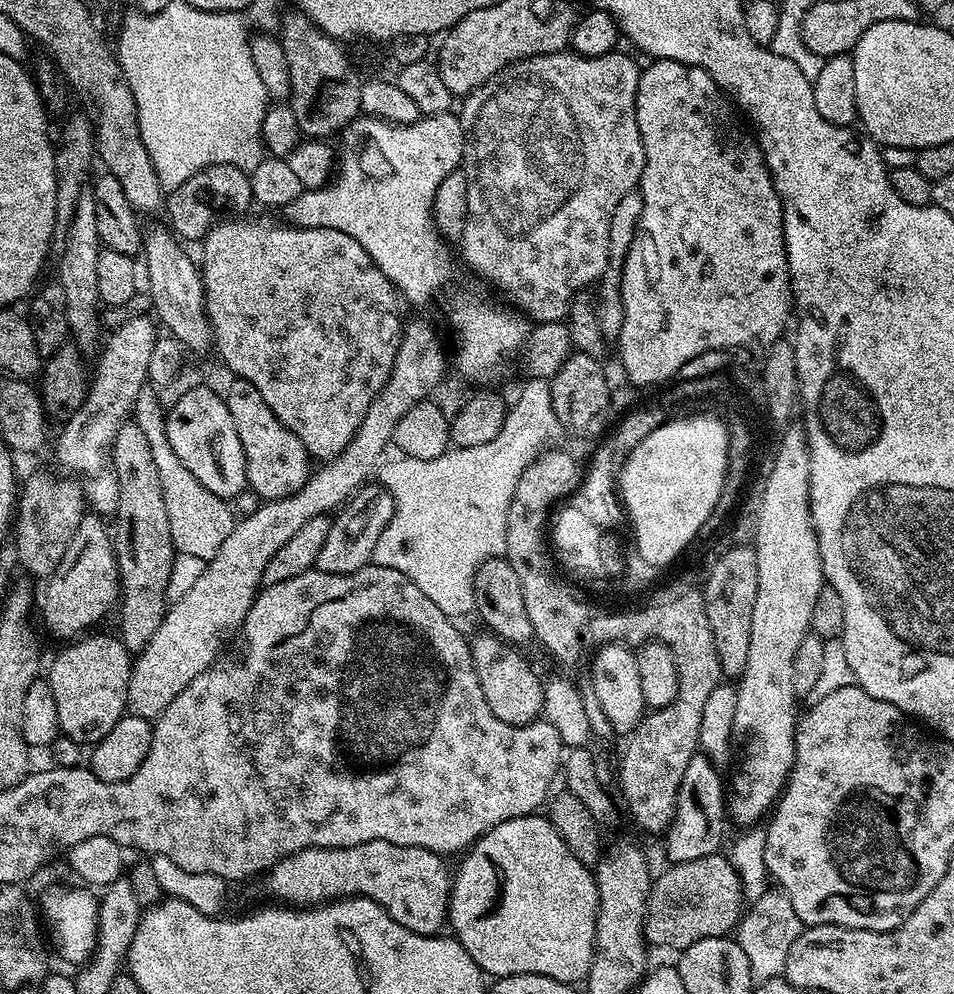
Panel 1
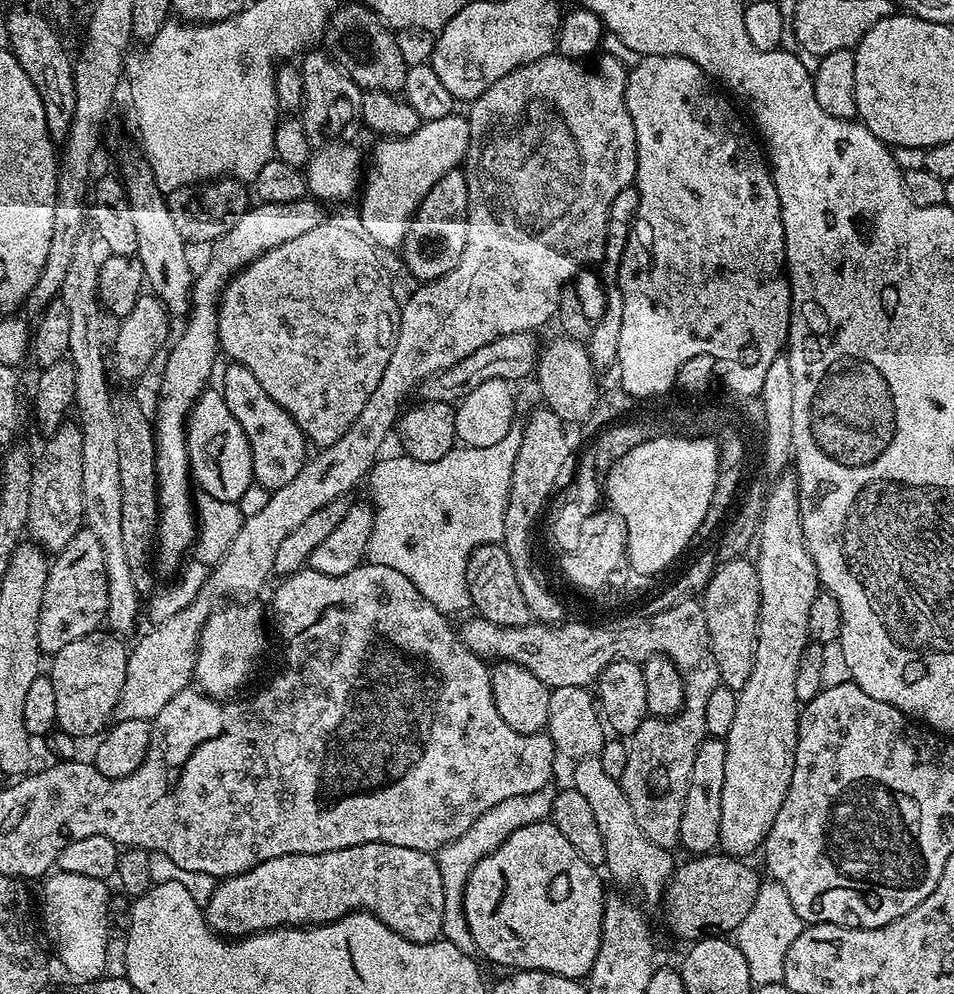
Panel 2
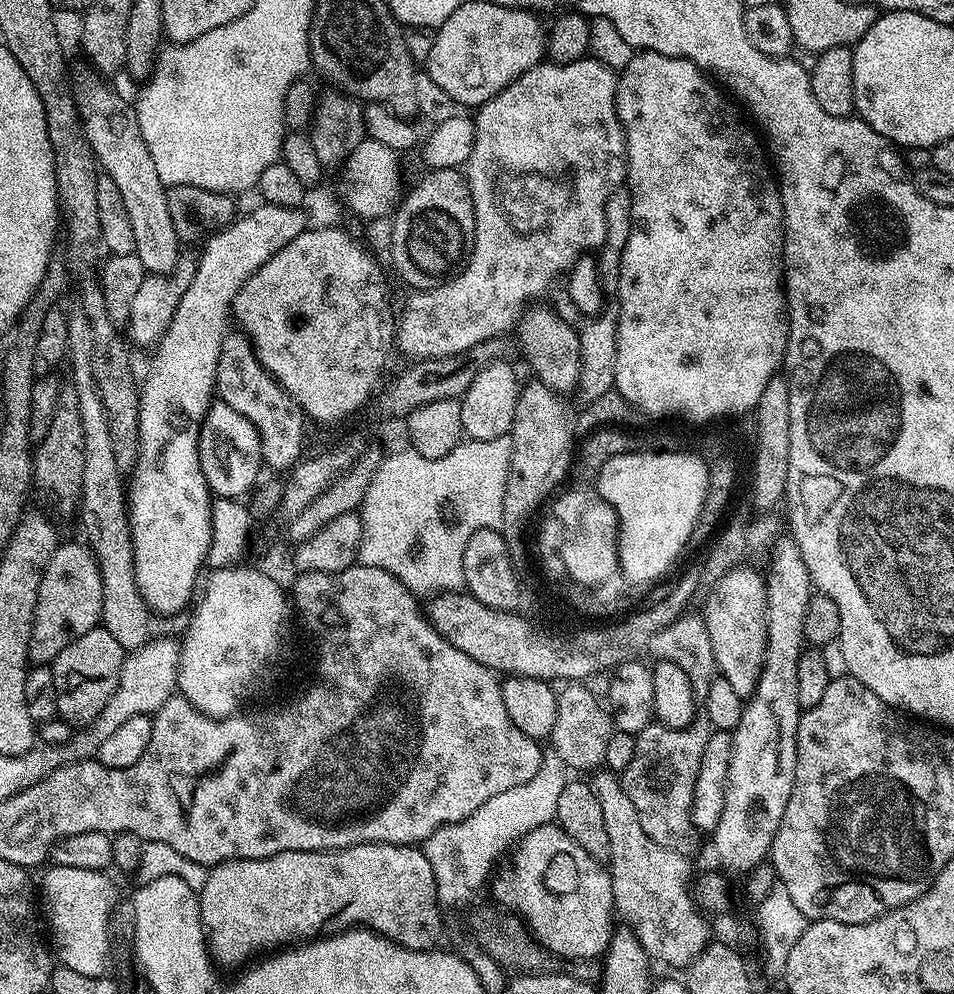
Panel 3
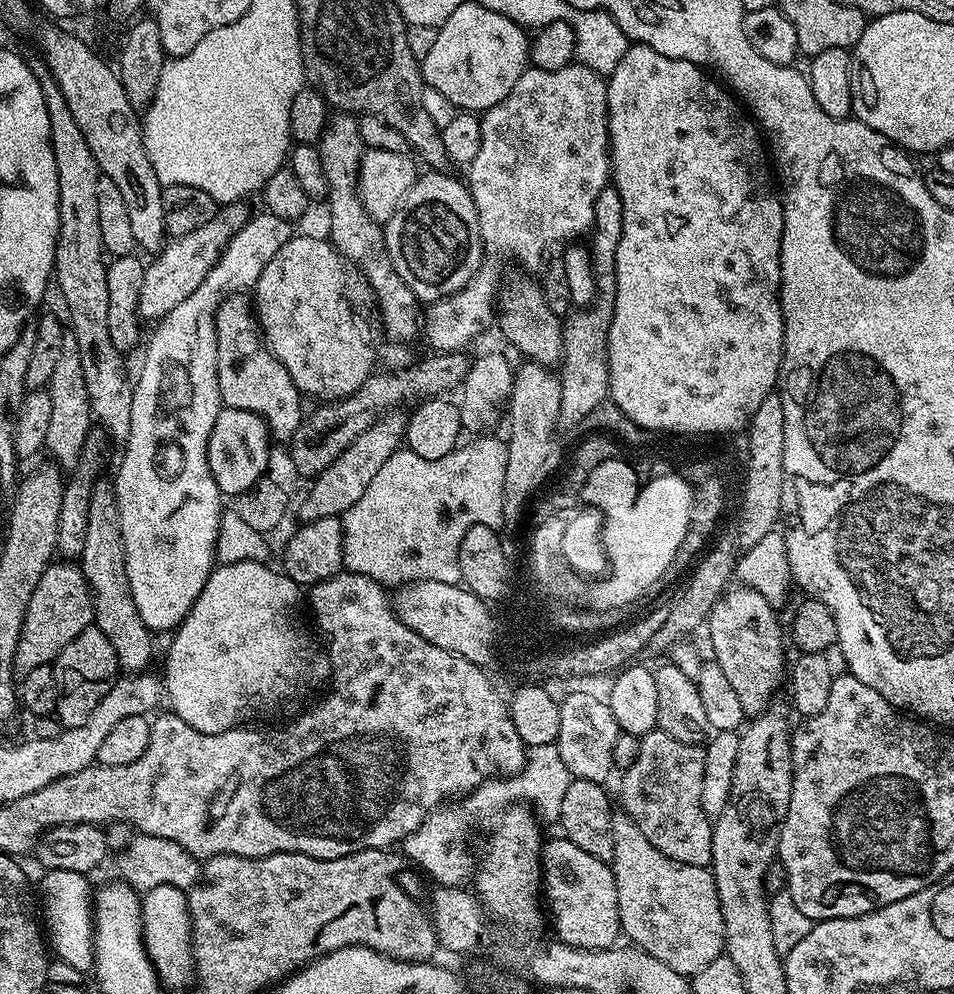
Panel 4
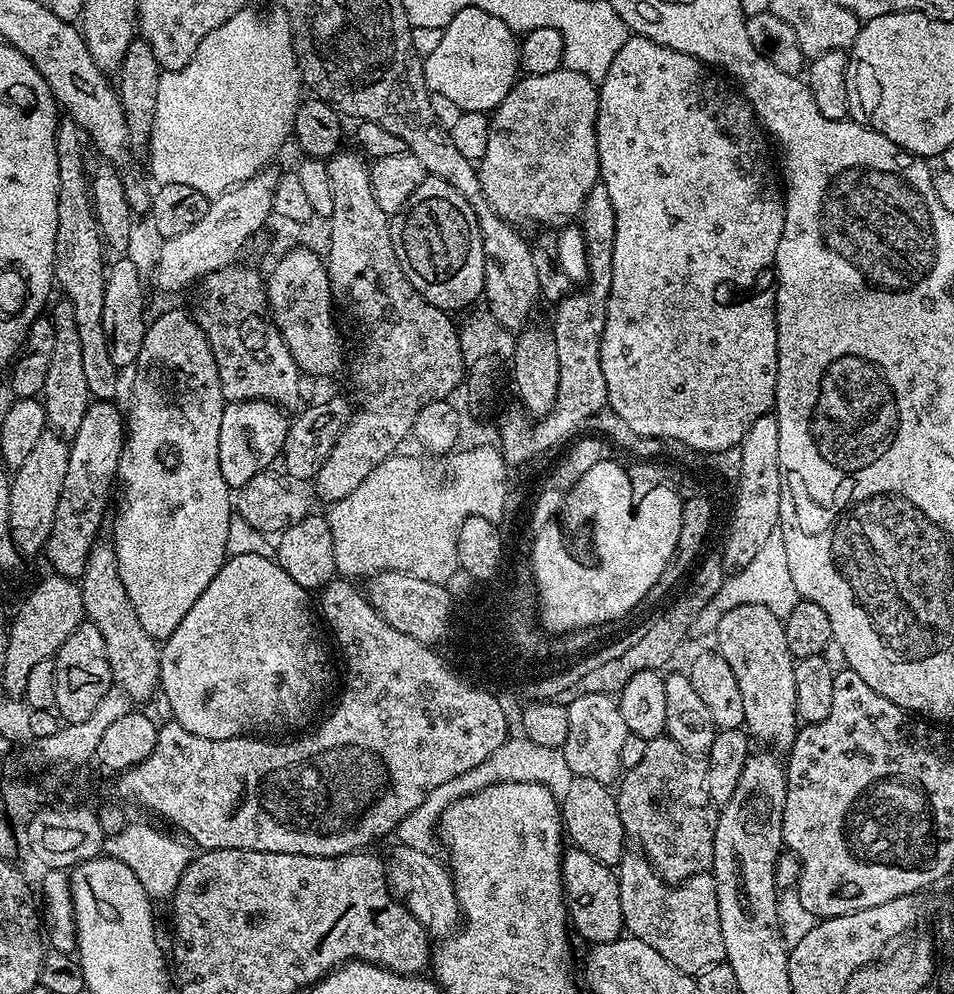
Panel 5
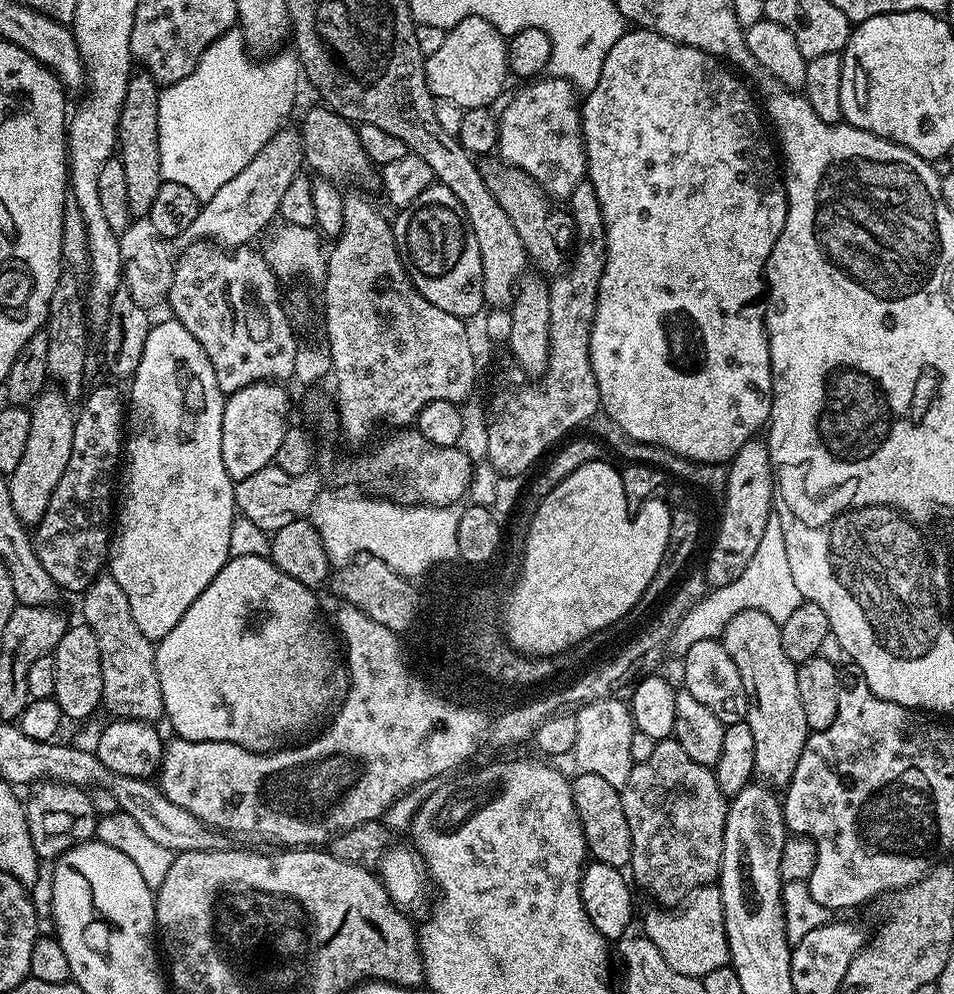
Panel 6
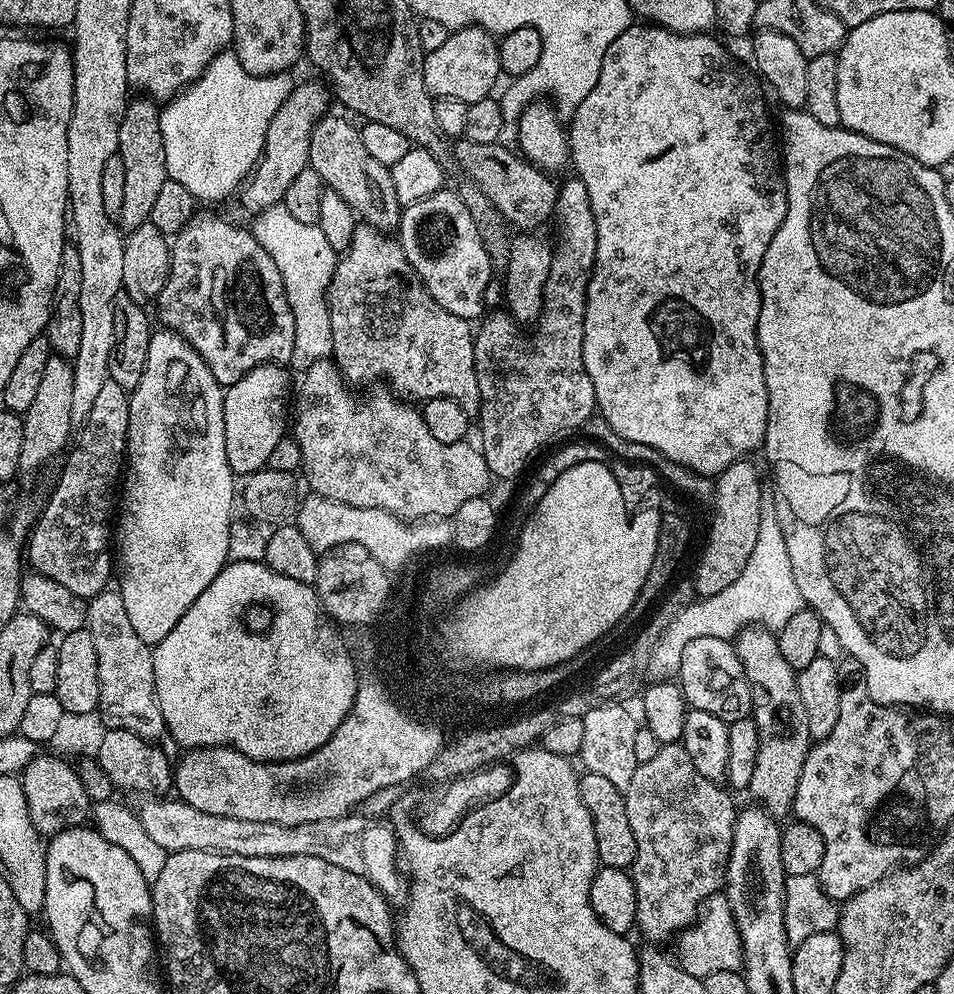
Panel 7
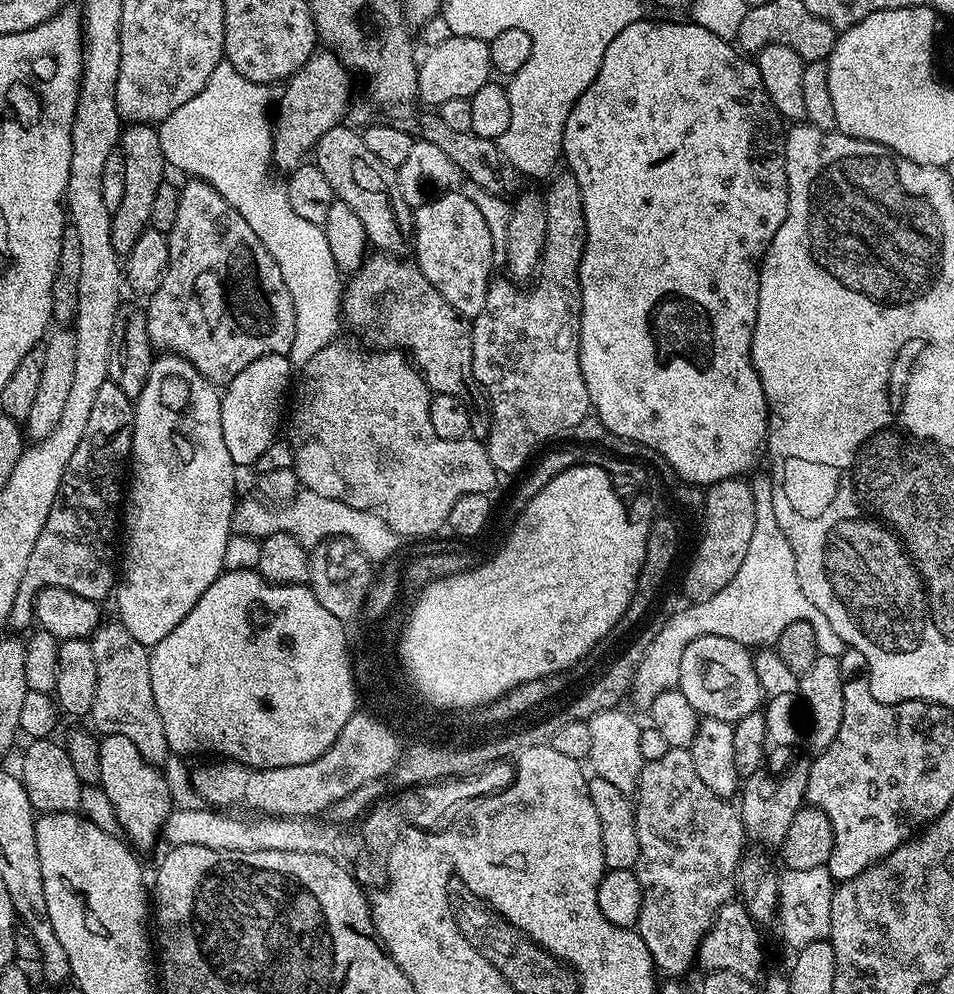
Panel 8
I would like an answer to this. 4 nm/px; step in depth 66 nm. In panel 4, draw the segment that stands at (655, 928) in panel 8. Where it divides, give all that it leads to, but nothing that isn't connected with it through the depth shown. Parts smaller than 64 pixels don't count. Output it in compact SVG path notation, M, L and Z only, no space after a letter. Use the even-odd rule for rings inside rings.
M648 732L640 737L638 758L634 758L634 766L623 769L624 781L620 784L620 800L623 811L642 830L642 834L650 841L654 850L662 850L666 858L675 864L689 864L708 868L712 863L712 830L713 821L702 810L702 774L704 773L704 750L699 744L678 742L678 738L670 738L670 734Z

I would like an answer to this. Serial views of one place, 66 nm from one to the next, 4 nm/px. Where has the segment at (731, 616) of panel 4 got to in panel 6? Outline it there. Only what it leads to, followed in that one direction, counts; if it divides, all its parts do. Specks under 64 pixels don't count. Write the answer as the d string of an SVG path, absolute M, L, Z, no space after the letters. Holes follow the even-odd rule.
M748 609L735 614L724 628L722 643L734 666L738 666L738 674L742 674L748 703L746 722L754 733L756 776L773 789L783 790L794 778L794 766L798 766L802 746L806 746L810 735L802 698L798 698L797 664L785 653L780 625L762 610Z

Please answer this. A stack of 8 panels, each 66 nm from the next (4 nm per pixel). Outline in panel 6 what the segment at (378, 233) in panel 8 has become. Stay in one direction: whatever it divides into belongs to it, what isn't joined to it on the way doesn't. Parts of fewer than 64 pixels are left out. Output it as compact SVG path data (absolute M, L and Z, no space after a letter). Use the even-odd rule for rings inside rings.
M319 106L320 108L312 108L308 113L304 116L304 121L298 125L298 131L300 133L300 137L302 138L302 146L304 147L304 162L305 165L310 169L313 168L313 173L319 174L321 176L326 176L330 180L335 180L337 182L343 182L343 180L349 180L352 183L352 186L364 186L360 184L368 184L372 180L372 171L374 171L374 165L371 160L366 158L366 154L362 150L362 142L358 142L358 134L356 133L357 125L353 124L352 121L347 120L346 118L342 118L336 111L327 106Z

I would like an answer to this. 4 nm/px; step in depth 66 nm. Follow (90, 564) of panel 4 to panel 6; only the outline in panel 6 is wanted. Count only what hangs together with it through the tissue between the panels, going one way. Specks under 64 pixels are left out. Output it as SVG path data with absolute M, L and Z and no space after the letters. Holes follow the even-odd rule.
M101 574L82 593L82 600L83 623L94 630L94 638L98 638L98 654L102 658L103 707L108 707L113 717L122 720L158 721L164 716L164 703L156 673L156 650L153 641L148 640L134 623L130 602L126 602L122 586L114 582L111 574Z

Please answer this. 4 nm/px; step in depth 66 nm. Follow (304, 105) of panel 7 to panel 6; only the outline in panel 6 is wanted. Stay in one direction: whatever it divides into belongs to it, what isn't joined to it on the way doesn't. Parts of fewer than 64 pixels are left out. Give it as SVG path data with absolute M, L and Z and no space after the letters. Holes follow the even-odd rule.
M285 126L279 128L262 146L254 158L214 198L203 201L200 206L198 218L194 218L194 223L190 225L190 230L183 234L185 241L196 239L196 242L211 242L216 246L223 246L228 250L235 250L253 243L252 239L267 226L273 219L274 221L280 215L282 206L282 194L294 182L296 176L301 175L305 167L304 147L299 131L290 130L291 127Z

